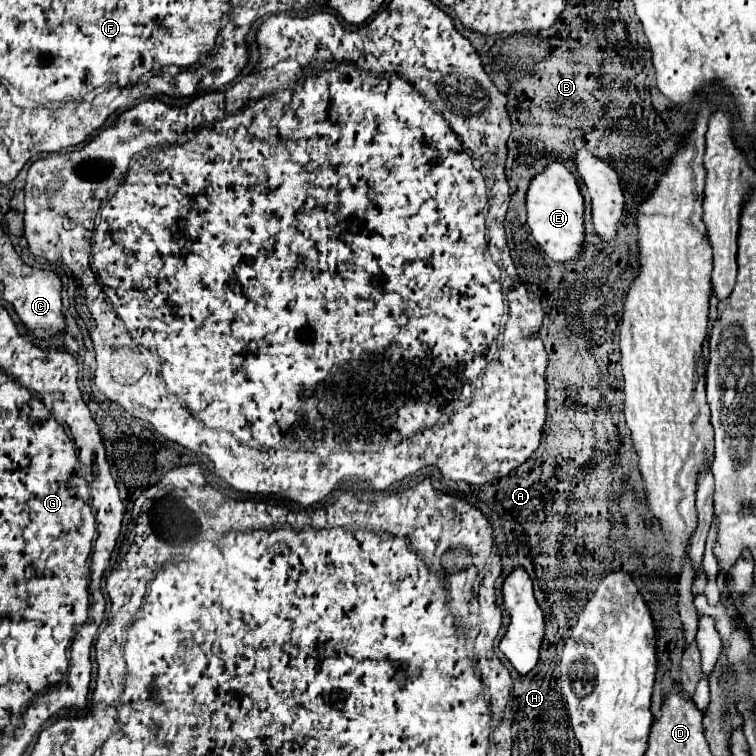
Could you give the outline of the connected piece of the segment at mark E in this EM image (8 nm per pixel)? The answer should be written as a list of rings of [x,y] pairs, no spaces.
[[[560,160],[548,162],[548,166],[530,180],[526,190],[526,210],[534,240],[552,260],[564,264],[578,258],[584,242],[584,198],[574,174]]]

